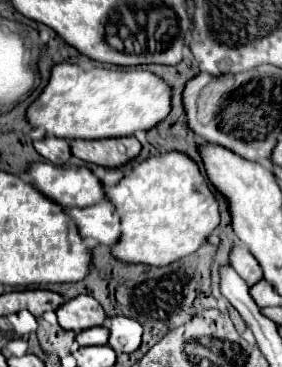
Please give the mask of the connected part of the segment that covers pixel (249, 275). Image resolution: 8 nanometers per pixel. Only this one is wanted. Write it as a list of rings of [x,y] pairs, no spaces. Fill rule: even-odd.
[[[235,245],[233,247],[233,251],[231,251],[231,267],[247,281],[247,285],[253,285],[253,283],[263,279],[261,265],[249,253],[249,249],[245,249],[243,245]]]

